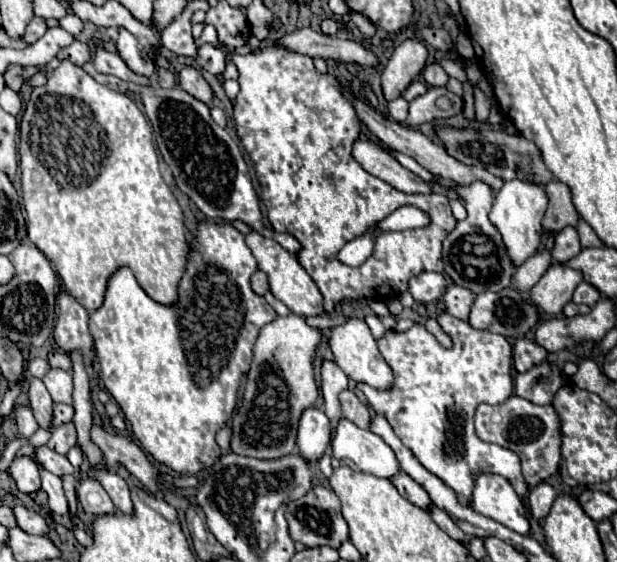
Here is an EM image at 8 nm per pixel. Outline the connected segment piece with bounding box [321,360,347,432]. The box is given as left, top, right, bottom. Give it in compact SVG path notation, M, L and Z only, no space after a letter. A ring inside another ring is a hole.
M331 360L323 362L321 366L321 392L325 398L325 414L331 420L331 432L335 432L337 420L341 420L341 410L339 410L339 400L337 394L341 388L347 388L347 376L345 372Z

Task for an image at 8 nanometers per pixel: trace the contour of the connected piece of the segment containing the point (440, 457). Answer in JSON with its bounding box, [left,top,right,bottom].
[356,312,529,506]

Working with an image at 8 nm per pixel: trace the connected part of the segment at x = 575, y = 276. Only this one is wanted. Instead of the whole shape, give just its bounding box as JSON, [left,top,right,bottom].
[531,264,581,314]

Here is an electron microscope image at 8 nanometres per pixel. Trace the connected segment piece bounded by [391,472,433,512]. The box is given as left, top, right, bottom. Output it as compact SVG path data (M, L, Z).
M399 472L391 482L399 488L401 496L405 496L411 504L417 504L417 508L421 508L421 510L425 510L425 512L431 510L433 504L431 504L431 500L429 500L429 494L427 494L413 478L409 478L405 472Z

